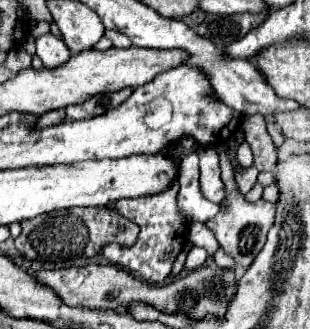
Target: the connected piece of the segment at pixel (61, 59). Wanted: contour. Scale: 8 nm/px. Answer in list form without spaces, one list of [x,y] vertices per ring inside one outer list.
[[[42,34],[36,38],[36,54],[46,68],[58,68],[70,58],[70,50],[64,40],[54,34]]]

